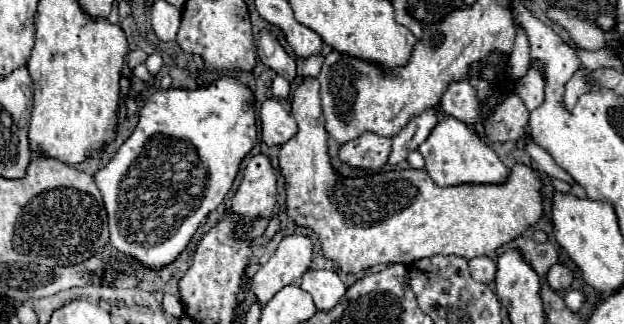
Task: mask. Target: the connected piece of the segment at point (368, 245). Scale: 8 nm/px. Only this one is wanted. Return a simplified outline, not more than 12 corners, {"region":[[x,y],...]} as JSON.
{"region":[[317,80],[279,150],[287,216],[345,274],[493,256],[543,214],[539,174],[439,188],[331,166]]}

